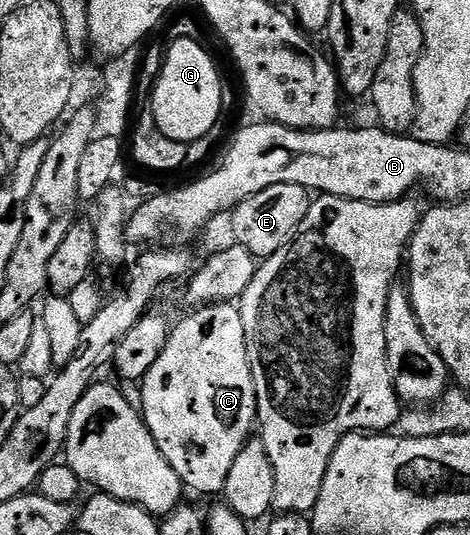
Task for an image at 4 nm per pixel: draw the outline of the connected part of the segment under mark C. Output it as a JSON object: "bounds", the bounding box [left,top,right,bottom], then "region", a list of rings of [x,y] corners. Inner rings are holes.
{"bounds":[141,302,259,496],"region":[[[216,302],[214,304],[204,304],[190,312],[192,314],[185,315],[179,323],[176,321],[172,325],[171,333],[167,336],[167,343],[163,351],[157,356],[157,360],[153,360],[153,368],[149,368],[149,372],[142,380],[143,406],[141,402],[141,413],[143,422],[149,428],[157,448],[161,448],[161,456],[165,456],[165,460],[169,460],[173,472],[177,472],[177,476],[182,480],[184,487],[188,491],[196,490],[199,494],[216,494],[216,496],[219,496],[223,493],[223,485],[229,476],[229,468],[233,468],[233,460],[237,460],[237,452],[241,452],[241,448],[252,437],[253,431],[256,429],[259,416],[257,392],[253,384],[253,372],[249,368],[249,352],[245,344],[245,324],[241,320],[238,305],[230,302]]]}

